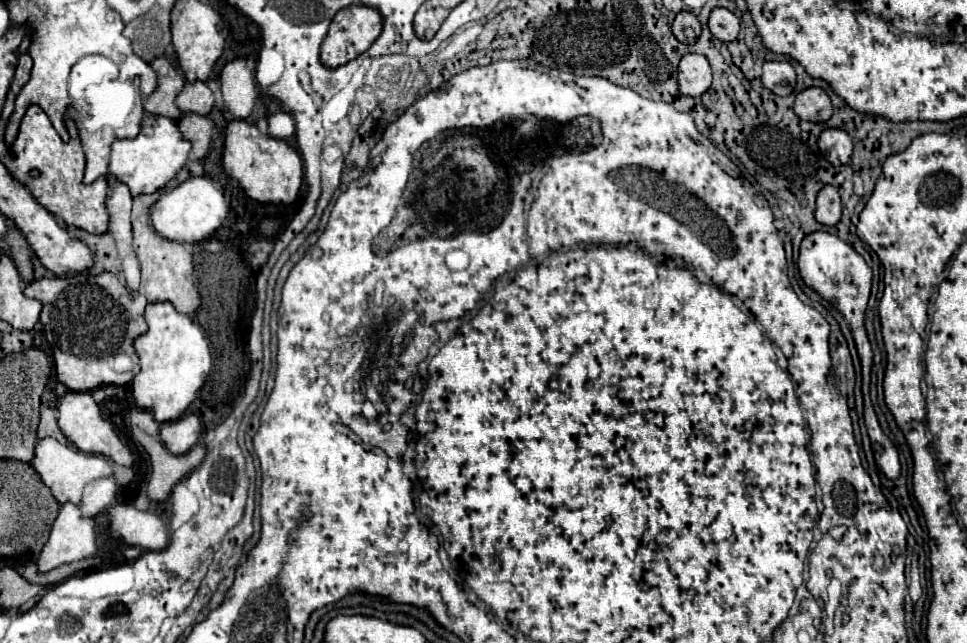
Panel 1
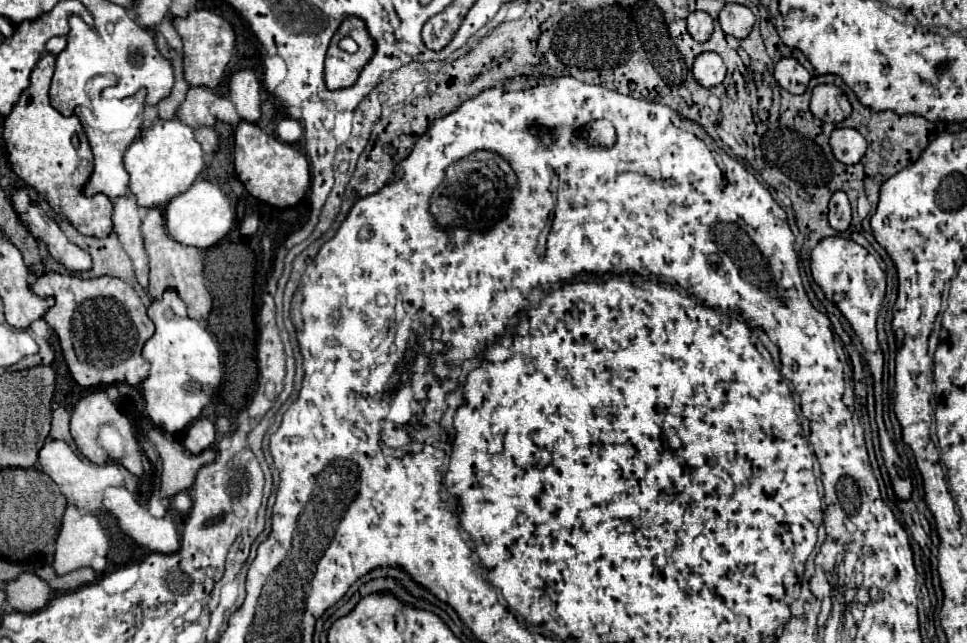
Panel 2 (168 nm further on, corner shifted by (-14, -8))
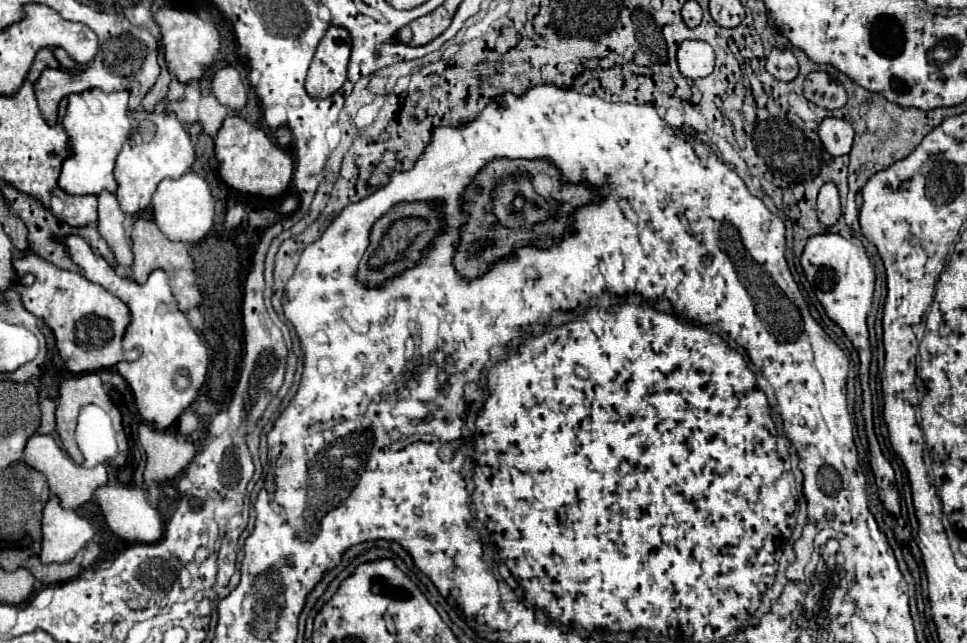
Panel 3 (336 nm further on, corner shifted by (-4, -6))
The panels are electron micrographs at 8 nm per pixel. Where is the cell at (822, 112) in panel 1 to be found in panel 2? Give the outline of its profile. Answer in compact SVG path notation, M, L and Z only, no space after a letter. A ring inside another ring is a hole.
M816 85L812 89L812 101L810 111L814 117L828 121L828 123L840 123L852 113L852 105L844 91L836 85Z

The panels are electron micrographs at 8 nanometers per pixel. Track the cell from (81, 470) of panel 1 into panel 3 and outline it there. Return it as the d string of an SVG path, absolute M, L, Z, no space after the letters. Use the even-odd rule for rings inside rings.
M32 435L28 439L28 445L24 449L24 461L34 467L36 471L44 473L50 485L50 491L60 499L60 505L64 505L64 509L78 509L80 505L84 505L86 501L92 499L94 491L102 485L108 483L108 473L104 465L98 465L96 469L86 469L78 463L74 463L54 441L54 437L50 435Z

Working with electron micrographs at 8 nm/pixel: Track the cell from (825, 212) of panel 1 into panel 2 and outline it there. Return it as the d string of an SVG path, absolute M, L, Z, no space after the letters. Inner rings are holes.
M836 191L830 199L830 213L828 213L830 227L836 231L846 231L852 221L852 211L850 211L850 201L844 191Z

